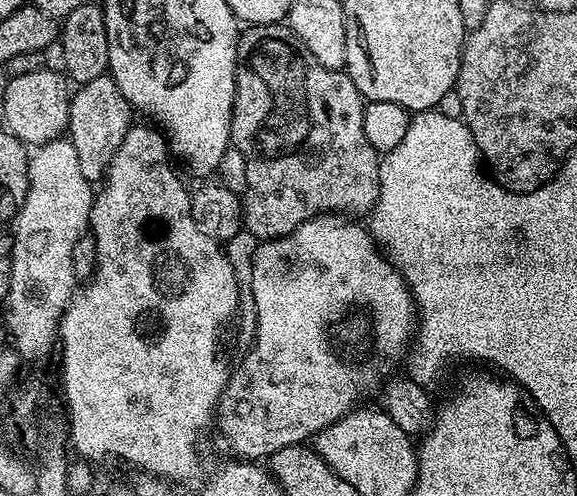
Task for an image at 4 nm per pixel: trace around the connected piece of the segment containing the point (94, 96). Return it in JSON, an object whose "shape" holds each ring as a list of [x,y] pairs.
{"shape":[[[109,73],[102,74],[96,80],[81,83],[73,91],[70,99],[70,124],[68,139],[76,148],[76,160],[80,160],[80,172],[91,184],[98,184],[106,177],[106,170],[112,164],[124,136],[132,125],[132,107],[124,92],[111,78]]]}

